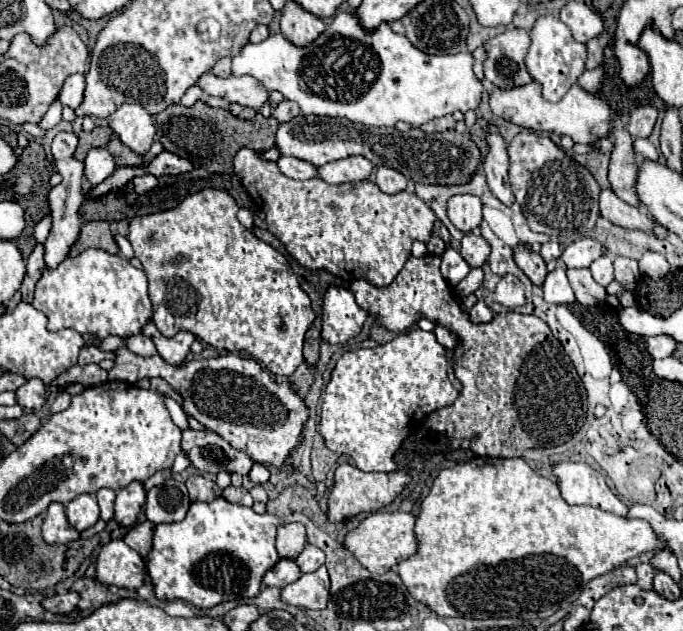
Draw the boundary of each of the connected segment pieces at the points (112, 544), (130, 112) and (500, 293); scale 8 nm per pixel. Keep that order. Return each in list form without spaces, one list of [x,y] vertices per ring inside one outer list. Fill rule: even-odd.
[[[109,541],[101,547],[97,557],[97,581],[125,589],[139,589],[143,585],[145,563],[137,551],[119,541]]]
[[[123,103],[115,113],[107,117],[109,127],[119,135],[121,143],[139,155],[145,155],[155,137],[155,125],[151,115],[139,103]]]
[[[515,275],[501,277],[501,281],[497,283],[497,289],[495,289],[495,301],[505,309],[513,309],[513,307],[523,305],[525,303],[523,283]]]

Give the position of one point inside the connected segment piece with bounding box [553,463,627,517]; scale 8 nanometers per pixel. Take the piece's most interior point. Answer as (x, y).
(579, 484)

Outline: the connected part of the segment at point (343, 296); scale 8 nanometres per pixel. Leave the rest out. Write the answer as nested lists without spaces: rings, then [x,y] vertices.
[[[329,287],[323,297],[323,339],[329,343],[345,343],[355,337],[363,321],[367,319],[367,311],[357,309],[355,297],[349,289]]]

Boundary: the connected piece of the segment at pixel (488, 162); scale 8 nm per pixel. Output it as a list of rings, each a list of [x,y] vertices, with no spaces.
[[[491,125],[487,131],[487,147],[489,147],[489,151],[487,151],[483,169],[487,175],[489,189],[501,203],[511,207],[515,203],[515,195],[511,191],[511,183],[509,183],[509,175],[507,175],[507,169],[509,169],[507,147],[495,125]]]

